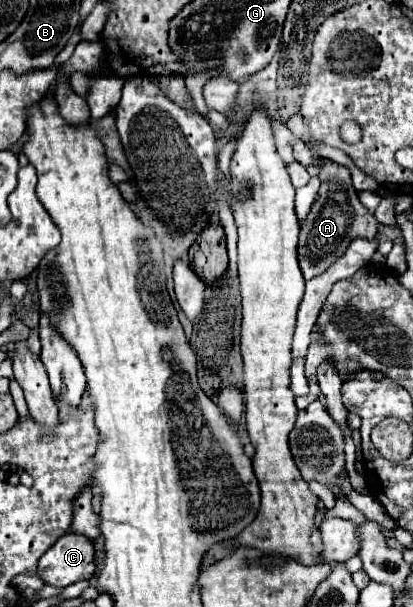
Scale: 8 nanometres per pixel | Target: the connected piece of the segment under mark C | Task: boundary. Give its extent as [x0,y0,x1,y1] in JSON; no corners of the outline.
[36,534,94,586]

